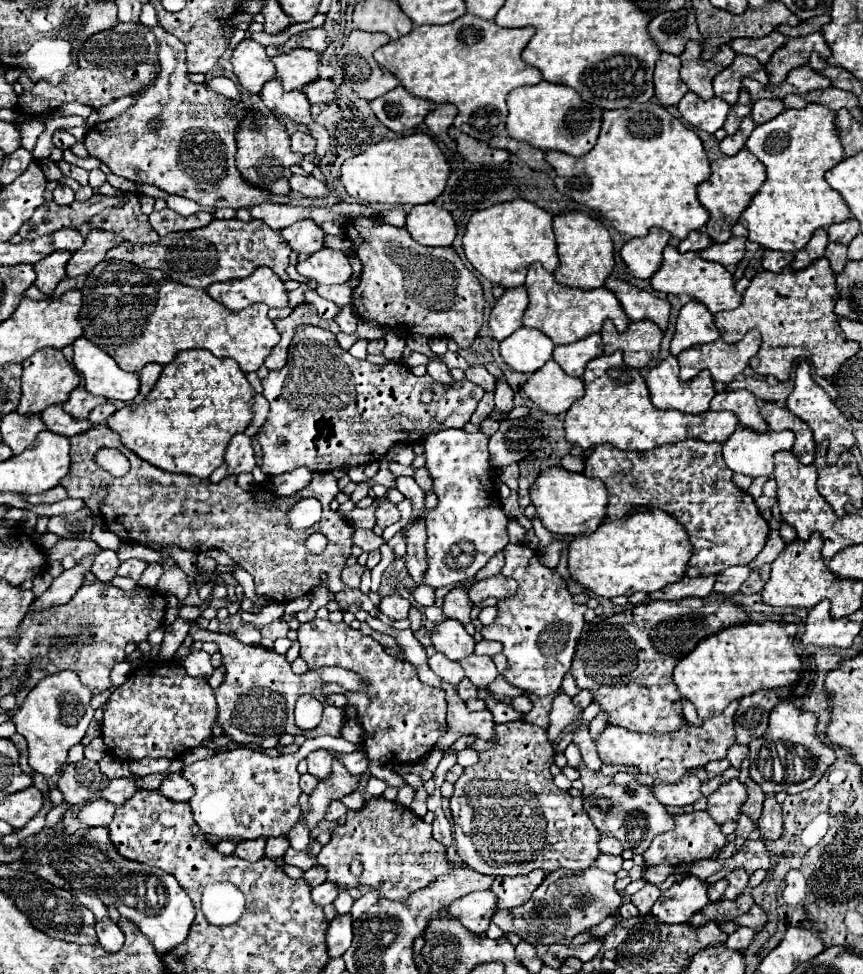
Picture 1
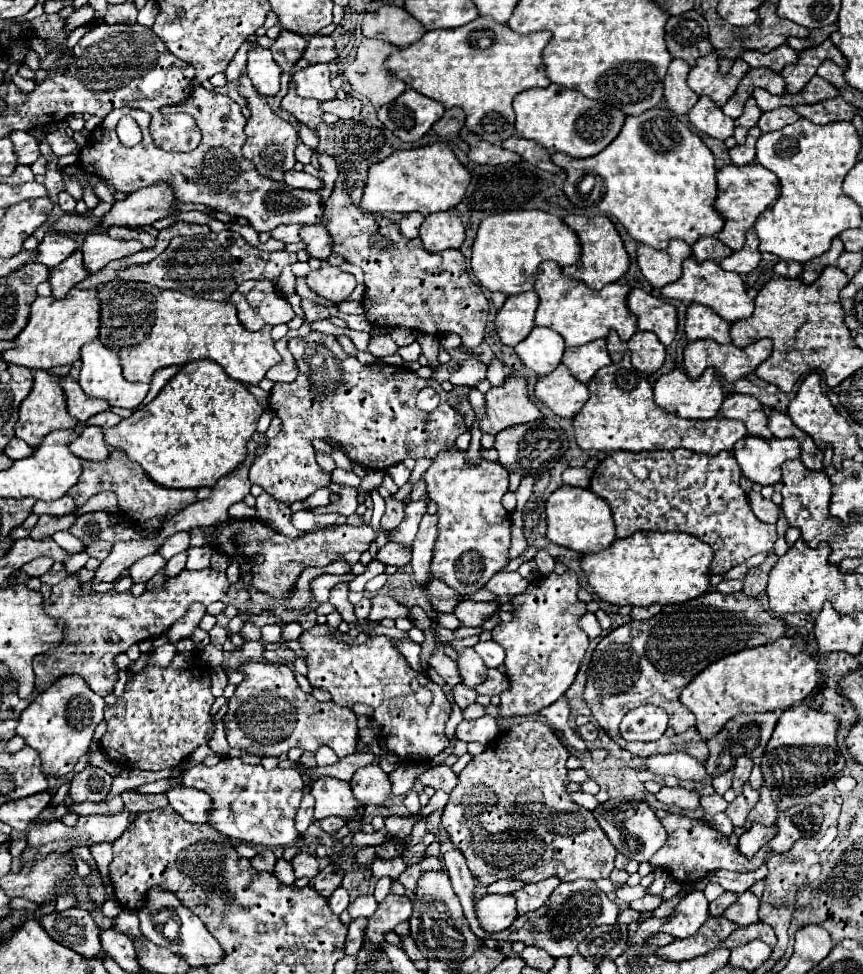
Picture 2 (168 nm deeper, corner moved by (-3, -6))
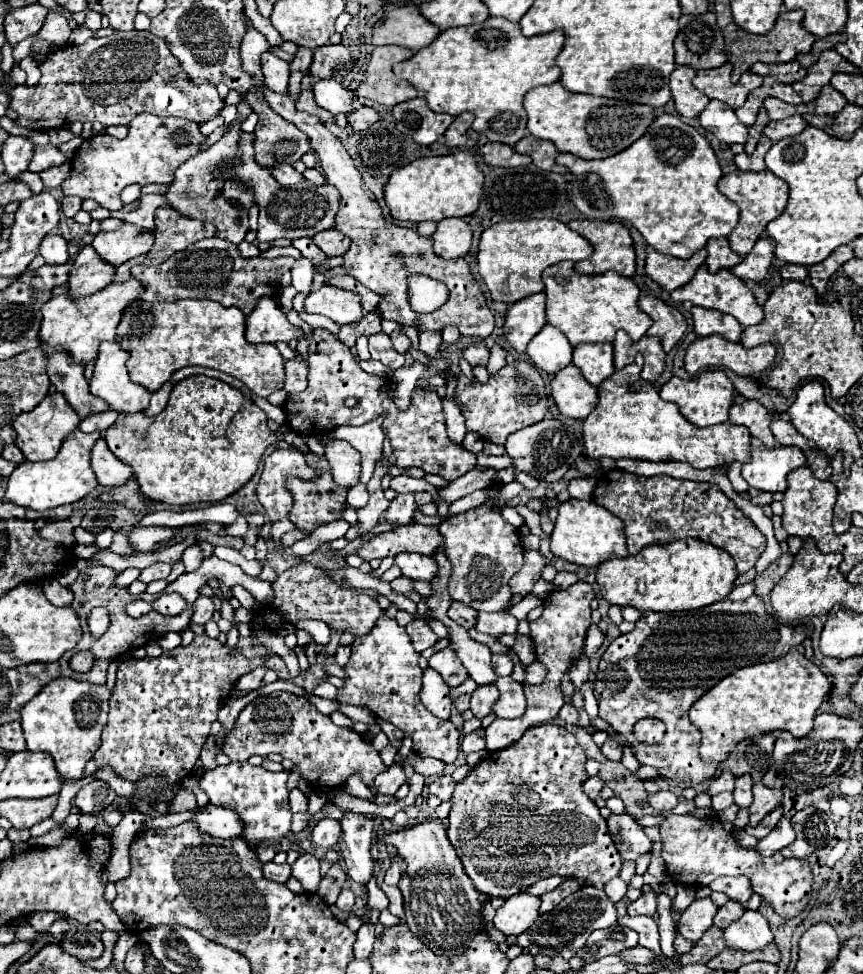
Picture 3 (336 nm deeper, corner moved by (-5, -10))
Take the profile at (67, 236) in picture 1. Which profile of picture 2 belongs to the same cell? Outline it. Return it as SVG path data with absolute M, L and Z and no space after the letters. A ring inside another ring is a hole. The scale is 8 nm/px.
M48 232L38 246L38 260L36 262L44 264L48 268L54 268L62 260L66 260L72 252L76 252L76 248L78 248L76 240L70 238L68 234Z

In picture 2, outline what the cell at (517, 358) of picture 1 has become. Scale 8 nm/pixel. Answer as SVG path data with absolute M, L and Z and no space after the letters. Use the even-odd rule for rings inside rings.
M536 326L528 338L514 346L514 350L528 370L536 372L538 376L546 376L560 364L564 342L562 336L554 334L550 328Z

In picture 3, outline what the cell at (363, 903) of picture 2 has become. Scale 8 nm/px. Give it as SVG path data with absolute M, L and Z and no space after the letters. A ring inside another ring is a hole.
M372 880L372 882L368 884L368 906L370 906L370 908L378 908L378 910L388 908L388 898L386 898L386 894L378 888L376 880Z

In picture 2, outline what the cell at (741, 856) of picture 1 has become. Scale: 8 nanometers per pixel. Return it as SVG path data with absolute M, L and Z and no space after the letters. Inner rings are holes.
M762 864L758 870L754 870L754 872L728 872L728 870L716 870L716 872L712 872L712 876L710 876L710 882L716 882L716 884L720 884L724 890L728 890L728 892L736 892L736 894L740 894L742 890L748 890L754 882L758 882L758 880L762 880L762 878L766 878L766 874L768 874L768 868L766 868L766 864Z

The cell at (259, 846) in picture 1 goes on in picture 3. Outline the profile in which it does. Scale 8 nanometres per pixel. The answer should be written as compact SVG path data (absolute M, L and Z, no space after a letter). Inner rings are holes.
M266 862L264 868L262 868L262 872L264 872L264 878L268 878L272 882L280 882L280 884L284 884L292 876L292 870L290 870L288 864L278 866L274 862Z

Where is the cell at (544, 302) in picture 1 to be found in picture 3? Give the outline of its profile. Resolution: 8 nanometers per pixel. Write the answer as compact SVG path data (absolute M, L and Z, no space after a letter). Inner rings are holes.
M566 260L548 266L542 272L546 284L546 318L548 324L556 326L572 346L582 342L614 342L618 330L626 330L632 340L638 340L652 326L652 318L638 308L640 288L632 278L620 276L618 272L604 272L584 276L574 270L574 262Z

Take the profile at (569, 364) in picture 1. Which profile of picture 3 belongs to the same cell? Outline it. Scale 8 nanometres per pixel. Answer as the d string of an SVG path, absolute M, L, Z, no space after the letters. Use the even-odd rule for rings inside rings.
M580 344L574 348L572 364L582 370L590 384L600 386L600 382L610 378L616 370L612 344Z

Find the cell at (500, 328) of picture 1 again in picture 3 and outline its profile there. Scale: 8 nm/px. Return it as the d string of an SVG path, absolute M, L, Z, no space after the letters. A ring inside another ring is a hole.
M538 292L524 300L510 304L506 322L504 322L504 336L512 344L514 350L524 352L528 342L542 330L546 324L546 294Z

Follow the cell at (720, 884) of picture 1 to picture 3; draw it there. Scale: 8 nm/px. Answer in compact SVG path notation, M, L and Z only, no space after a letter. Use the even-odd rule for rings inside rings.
M728 900L728 902L718 910L718 914L716 914L716 918L714 918L714 926L724 930L724 928L728 928L732 922L740 920L742 914L744 914L744 906L738 904L738 902Z

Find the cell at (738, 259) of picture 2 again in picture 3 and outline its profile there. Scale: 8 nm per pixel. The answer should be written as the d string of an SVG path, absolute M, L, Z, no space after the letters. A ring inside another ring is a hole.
M760 238L756 242L756 246L752 248L752 252L748 256L744 256L740 266L734 266L732 272L740 280L760 282L766 278L772 258L774 258L774 242L770 238Z

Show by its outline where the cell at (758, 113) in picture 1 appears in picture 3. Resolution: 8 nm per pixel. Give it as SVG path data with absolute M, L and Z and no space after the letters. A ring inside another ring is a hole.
M790 116L790 118L784 118L784 120L778 120L778 122L768 122L768 126L764 128L764 134L772 140L772 142L778 142L786 136L796 136L800 134L802 130L806 128L806 122L802 116Z

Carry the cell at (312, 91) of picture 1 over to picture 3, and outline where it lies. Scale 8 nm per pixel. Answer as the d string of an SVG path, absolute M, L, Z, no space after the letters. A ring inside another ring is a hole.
M360 108L360 110L356 110L356 112L352 112L352 114L348 114L348 122L350 122L350 126L354 128L354 130L366 130L366 128L370 128L372 124L376 124L380 120L380 114L374 110L374 108Z

